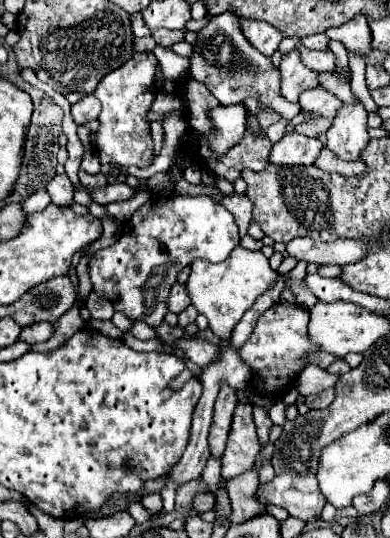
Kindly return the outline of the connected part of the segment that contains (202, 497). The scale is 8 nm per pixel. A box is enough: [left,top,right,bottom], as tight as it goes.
[194,493,214,513]

